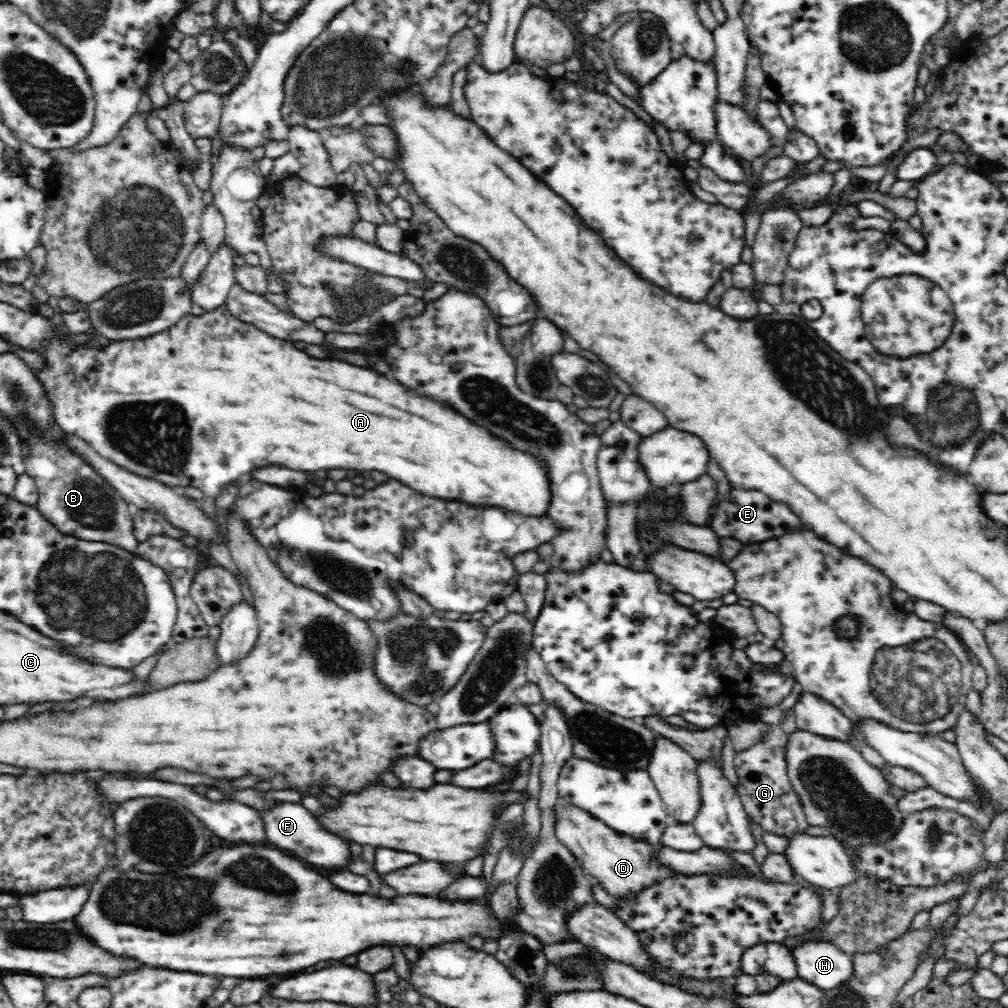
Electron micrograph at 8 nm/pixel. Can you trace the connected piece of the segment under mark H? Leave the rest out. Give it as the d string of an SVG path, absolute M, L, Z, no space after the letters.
M808 941L795 948L799 978L823 991L843 987L852 978L853 957L828 941Z

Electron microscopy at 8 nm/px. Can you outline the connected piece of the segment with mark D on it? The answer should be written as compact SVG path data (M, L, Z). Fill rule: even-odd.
M573 806L557 807L555 835L564 847L568 847L578 860L584 862L583 868L598 879L607 894L618 899L623 896L630 900L636 896L636 892L654 888L668 877L680 876L674 868L659 862L660 844L636 842L632 836L620 836L618 832L612 832L607 824L600 824L600 820L596 820L590 812Z

